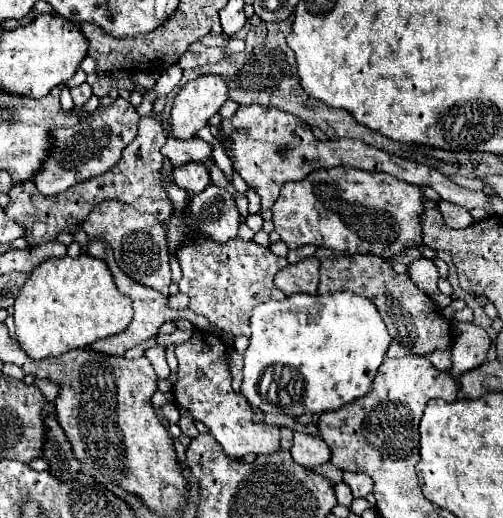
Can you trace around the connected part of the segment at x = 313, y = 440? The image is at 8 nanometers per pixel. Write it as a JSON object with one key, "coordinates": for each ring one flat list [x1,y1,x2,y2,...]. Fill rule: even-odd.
{"coordinates":[[294,432,294,444,290,448,292,458,304,468,316,468,330,460,330,446,320,436,310,436,302,432]]}

